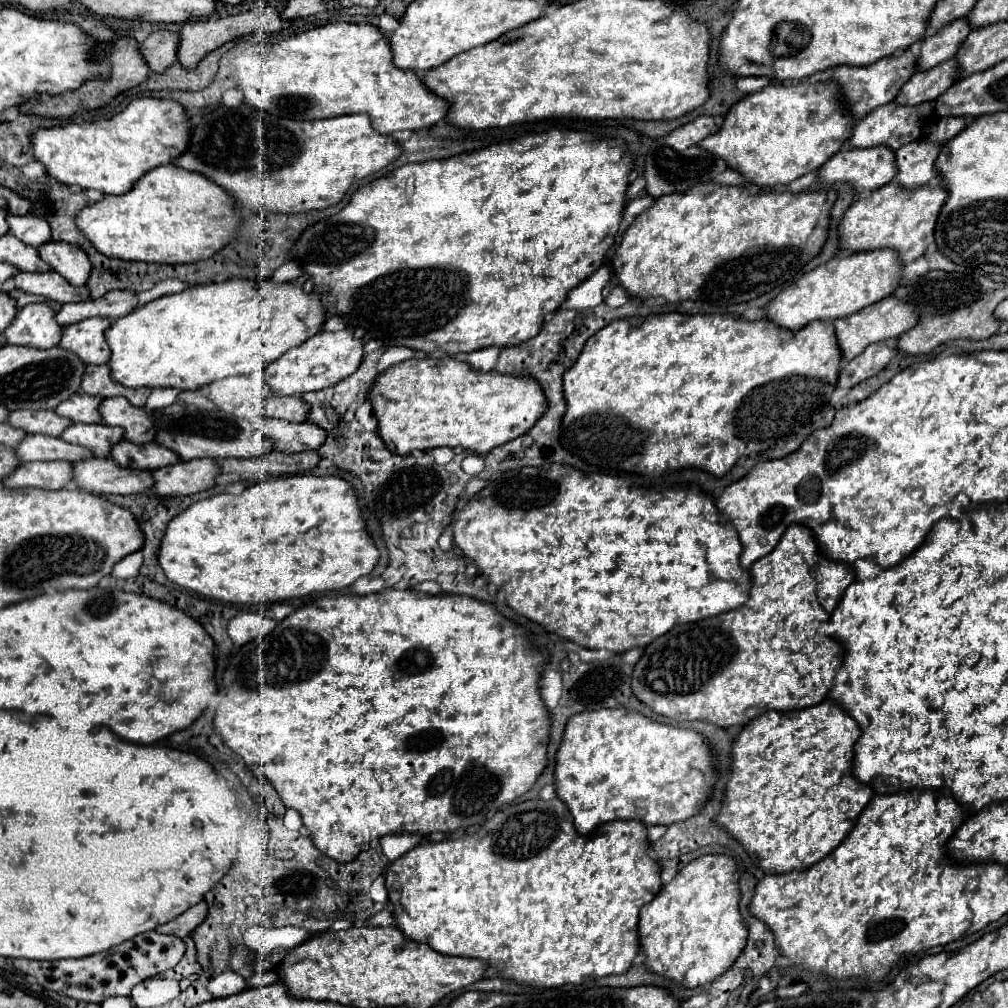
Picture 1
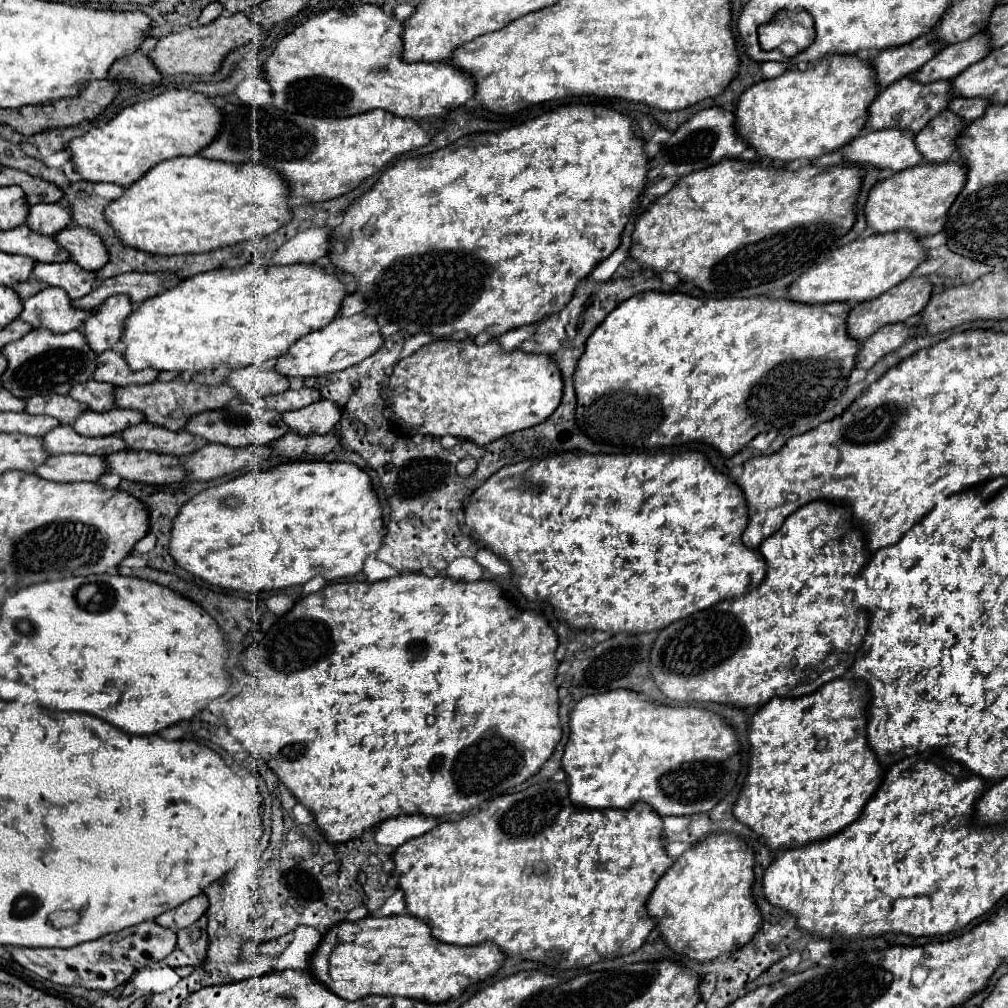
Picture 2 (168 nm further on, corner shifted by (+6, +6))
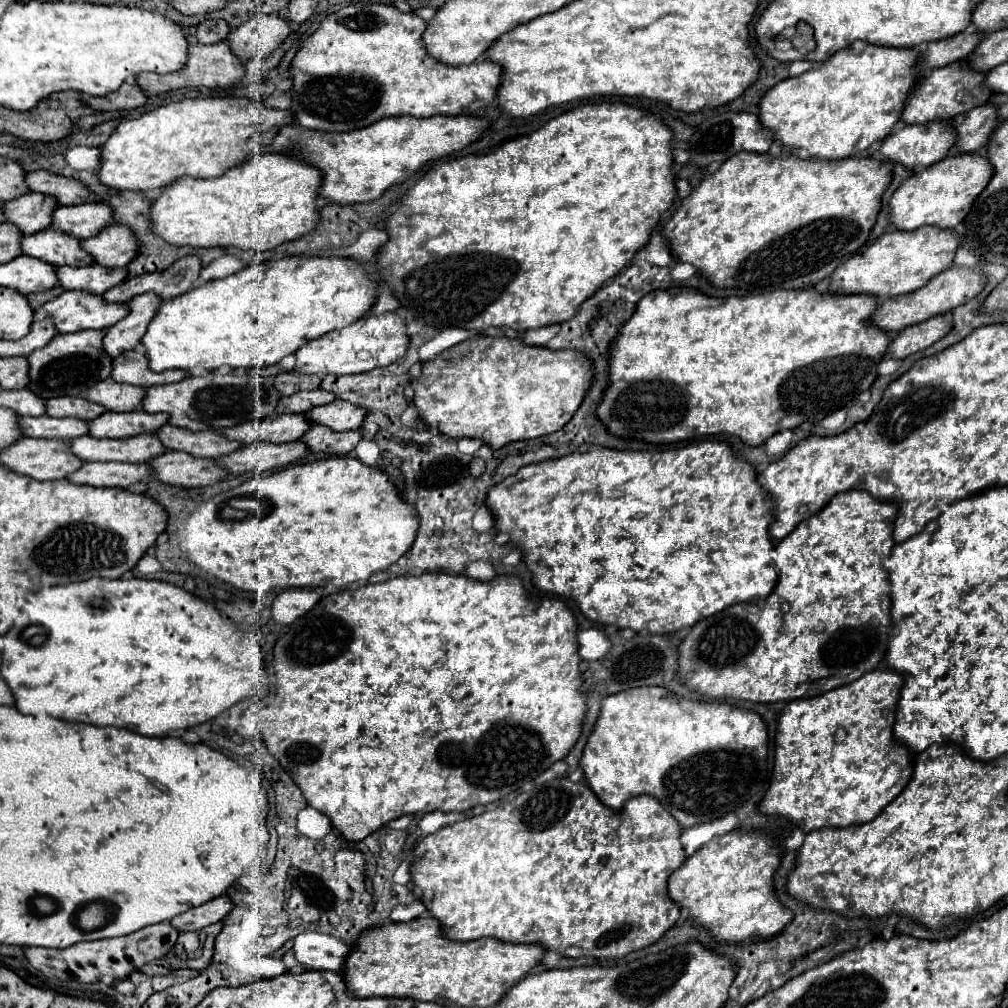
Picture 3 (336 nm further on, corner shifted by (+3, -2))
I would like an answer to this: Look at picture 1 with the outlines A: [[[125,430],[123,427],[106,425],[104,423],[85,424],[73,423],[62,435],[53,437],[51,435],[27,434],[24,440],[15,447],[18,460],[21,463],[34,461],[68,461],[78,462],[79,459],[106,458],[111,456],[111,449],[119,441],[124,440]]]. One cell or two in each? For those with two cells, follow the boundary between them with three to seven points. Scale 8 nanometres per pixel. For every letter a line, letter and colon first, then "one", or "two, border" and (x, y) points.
A: two, border (58, 436), (68, 442), (85, 446), (95, 455)

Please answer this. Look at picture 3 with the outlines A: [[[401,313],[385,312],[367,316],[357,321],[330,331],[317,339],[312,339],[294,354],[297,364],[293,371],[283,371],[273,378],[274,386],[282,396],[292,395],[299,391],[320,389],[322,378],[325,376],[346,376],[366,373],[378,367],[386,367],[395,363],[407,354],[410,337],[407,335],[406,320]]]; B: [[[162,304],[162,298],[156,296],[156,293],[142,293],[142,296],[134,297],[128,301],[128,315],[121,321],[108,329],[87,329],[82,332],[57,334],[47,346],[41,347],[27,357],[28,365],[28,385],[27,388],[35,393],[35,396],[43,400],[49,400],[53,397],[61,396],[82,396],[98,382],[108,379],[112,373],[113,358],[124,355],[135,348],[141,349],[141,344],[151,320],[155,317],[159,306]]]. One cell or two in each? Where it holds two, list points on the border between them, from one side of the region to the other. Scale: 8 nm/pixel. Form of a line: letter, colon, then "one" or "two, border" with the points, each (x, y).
A: two, border (294, 371), (309, 375), (320, 375), (322, 377)
B: two, border (106, 330), (103, 334), (102, 344), (104, 350), (112, 358)

